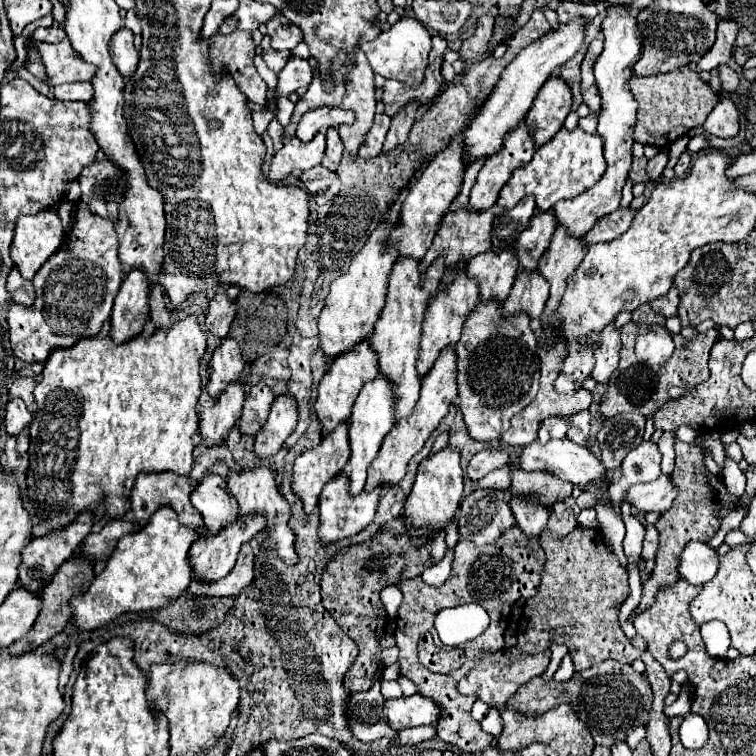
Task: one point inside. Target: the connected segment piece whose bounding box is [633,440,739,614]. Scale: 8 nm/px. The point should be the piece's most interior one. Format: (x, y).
(694, 515)

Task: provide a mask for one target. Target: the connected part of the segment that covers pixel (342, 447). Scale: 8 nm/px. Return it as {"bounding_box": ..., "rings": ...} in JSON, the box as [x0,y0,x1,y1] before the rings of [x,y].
{"bounding_box":[291,424,349,514],"rings":[[[339,424],[335,432],[323,436],[321,444],[317,448],[305,450],[293,464],[293,482],[291,482],[291,490],[295,496],[301,498],[303,502],[303,510],[305,514],[311,514],[317,506],[321,488],[331,482],[335,476],[339,476],[347,464],[347,456],[349,456],[349,438],[347,438],[347,428],[349,424]]]}

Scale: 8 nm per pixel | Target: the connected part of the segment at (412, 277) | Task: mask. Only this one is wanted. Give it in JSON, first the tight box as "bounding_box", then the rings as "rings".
{"bounding_box":[369,258,443,424],"rings":[[[403,258],[395,262],[393,272],[389,276],[389,288],[383,312],[375,324],[375,332],[369,338],[371,350],[379,356],[379,372],[387,376],[387,380],[395,386],[395,424],[403,418],[411,416],[411,410],[415,408],[415,402],[419,400],[419,376],[415,372],[415,362],[419,356],[419,338],[423,332],[423,314],[431,302],[431,298],[437,294],[437,286],[443,276],[443,258],[435,260],[427,268],[425,286],[421,286],[419,280],[419,262],[411,258]]]}

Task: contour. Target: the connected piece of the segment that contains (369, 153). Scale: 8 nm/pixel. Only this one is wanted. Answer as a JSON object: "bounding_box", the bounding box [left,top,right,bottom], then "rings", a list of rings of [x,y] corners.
{"bounding_box":[359,114,391,158],"rings":[[[377,114],[375,116],[375,124],[367,132],[367,140],[361,146],[361,150],[359,150],[361,158],[375,158],[375,156],[381,154],[385,136],[389,132],[389,126],[391,126],[391,118],[387,114]]]}

